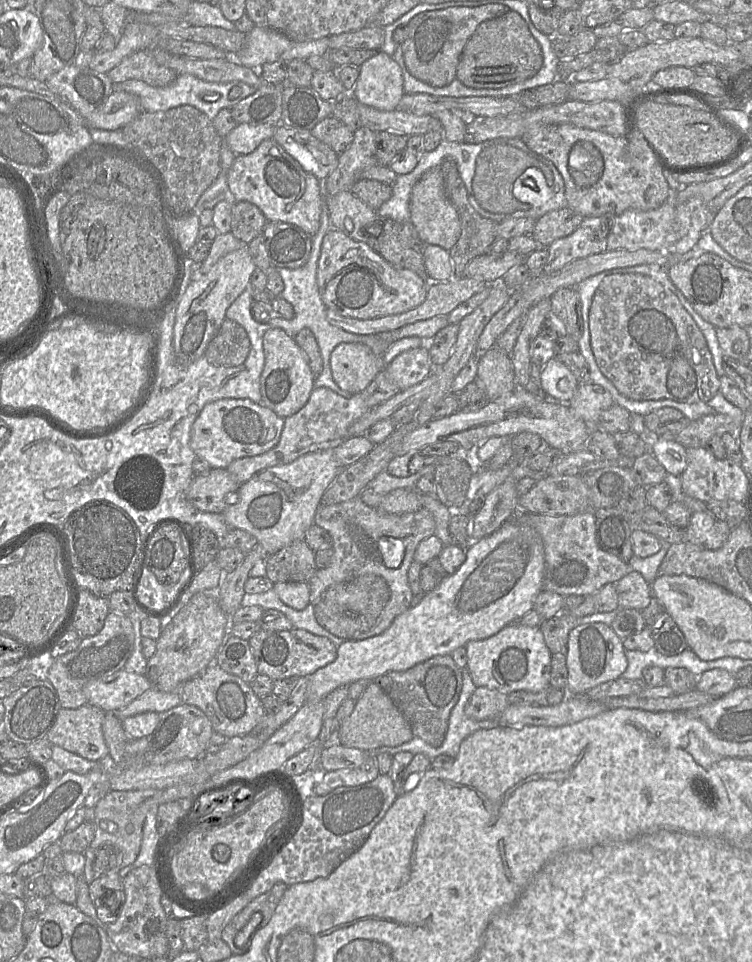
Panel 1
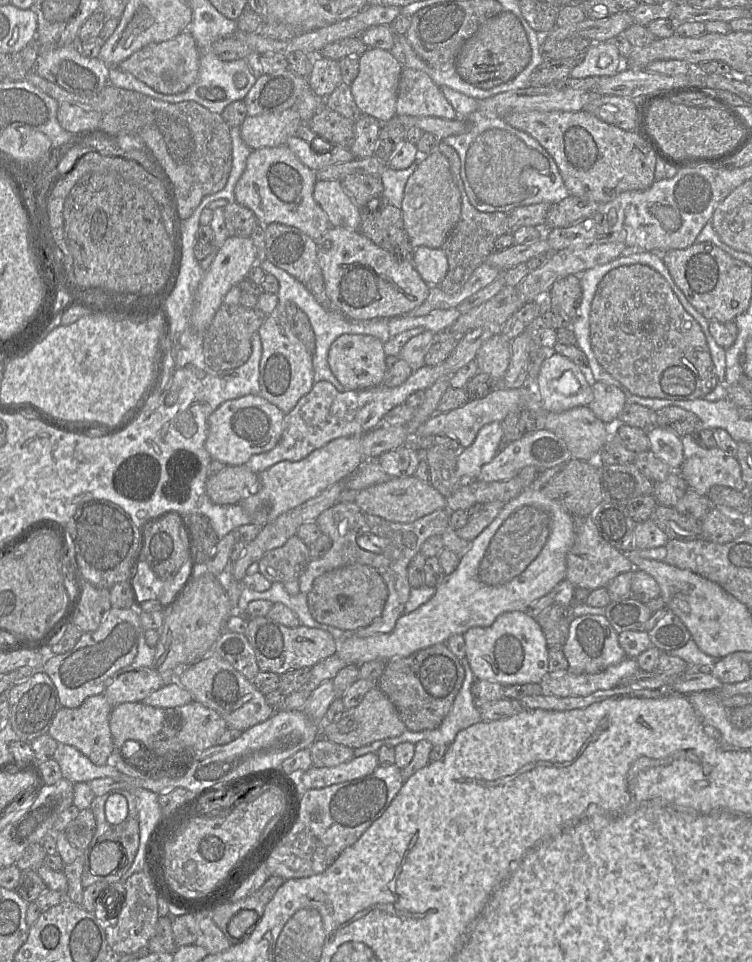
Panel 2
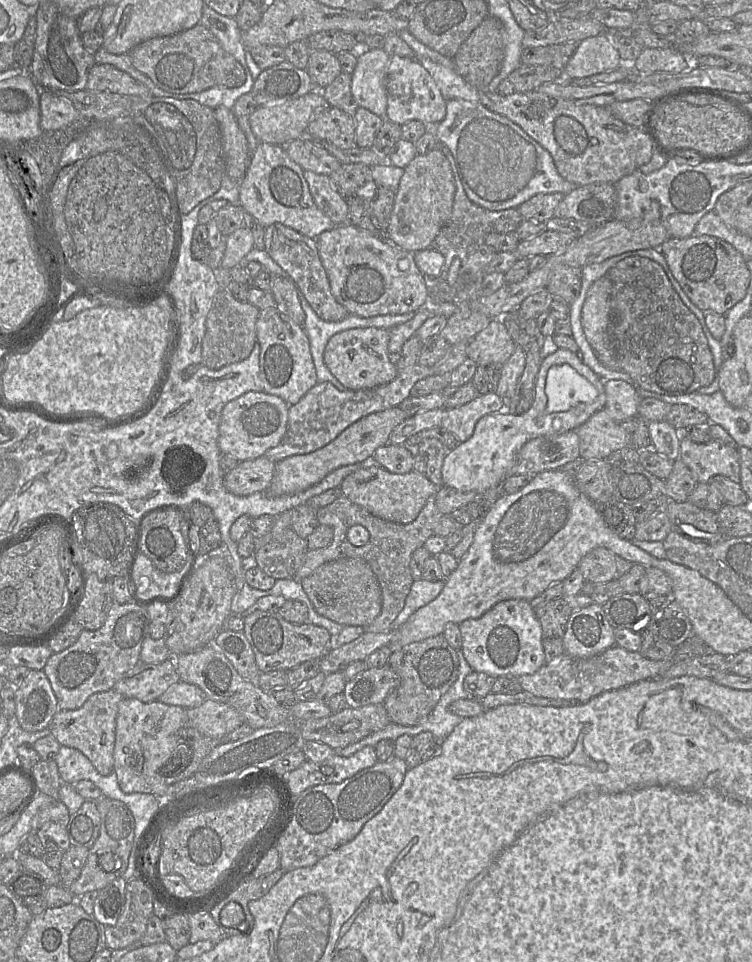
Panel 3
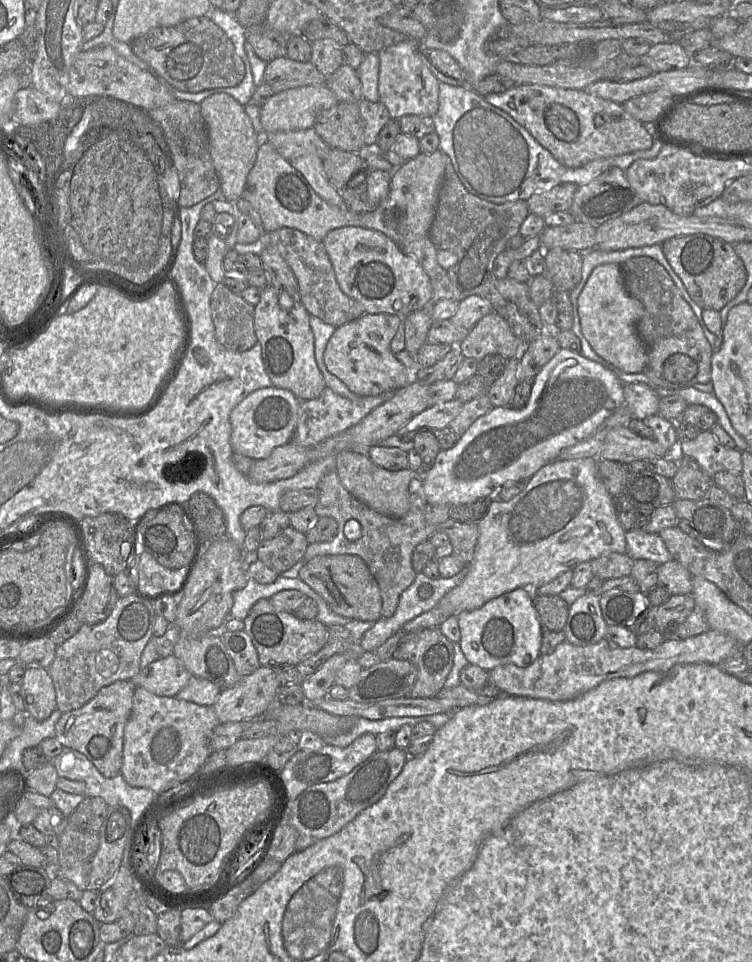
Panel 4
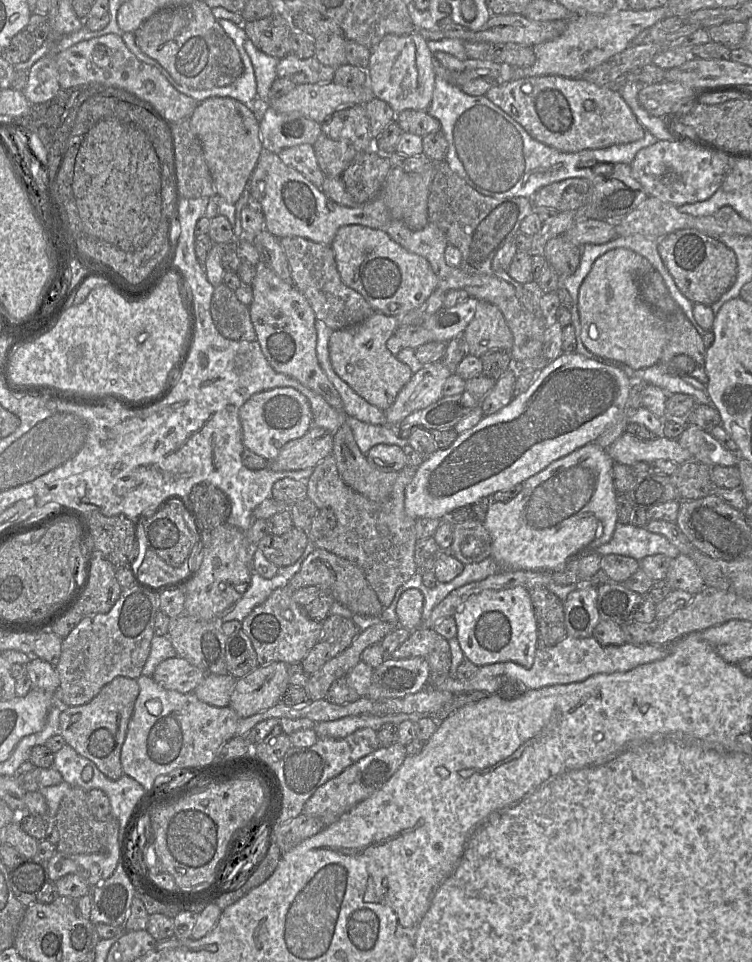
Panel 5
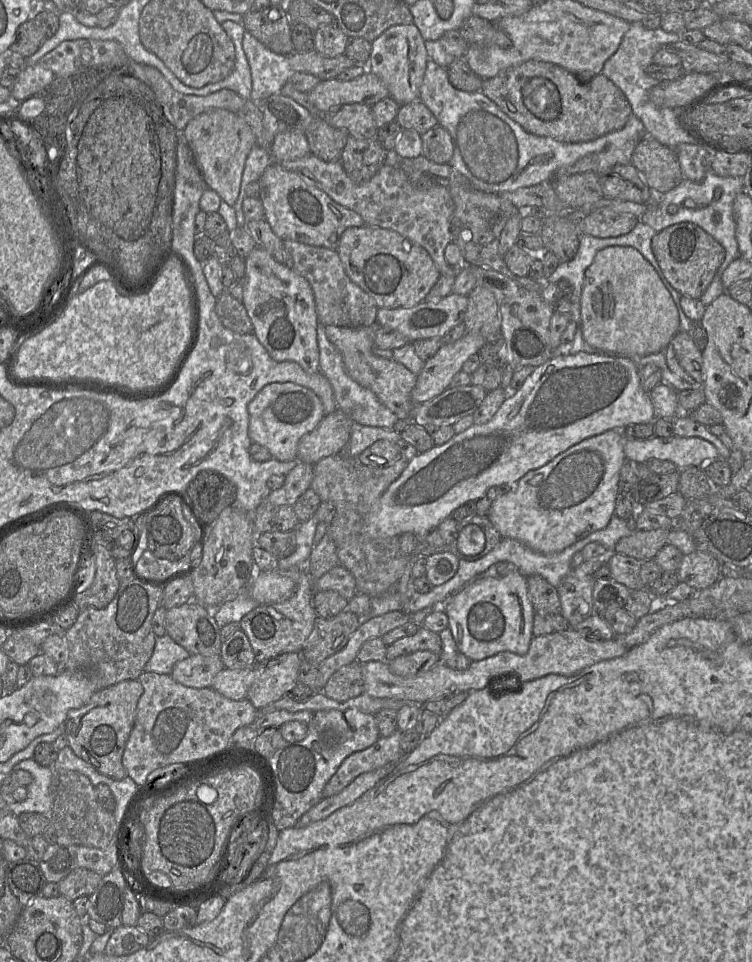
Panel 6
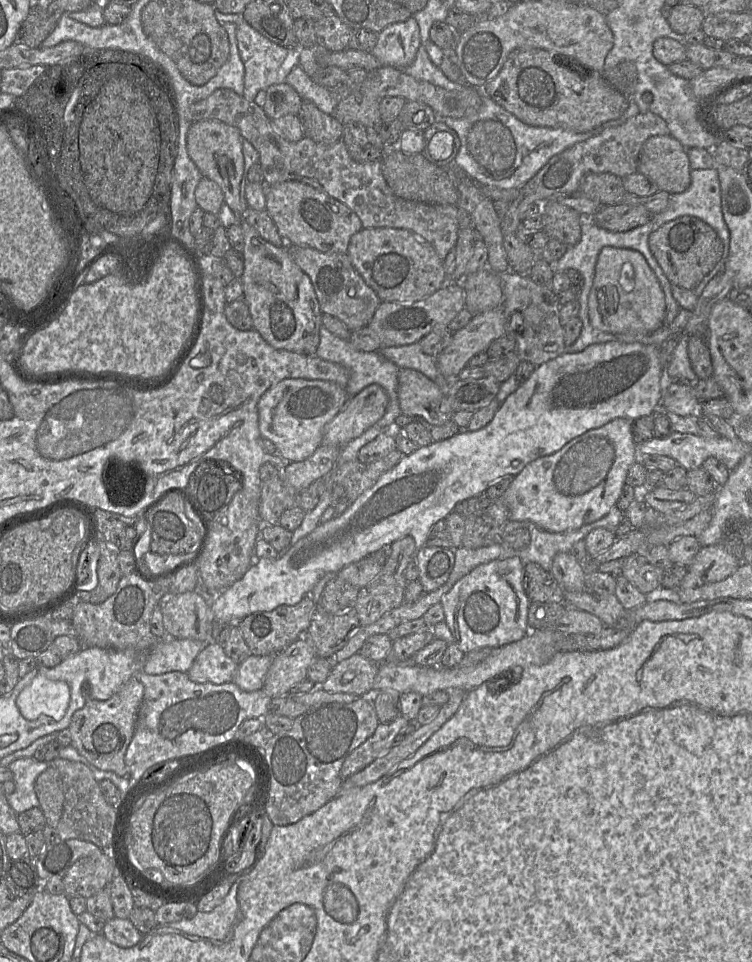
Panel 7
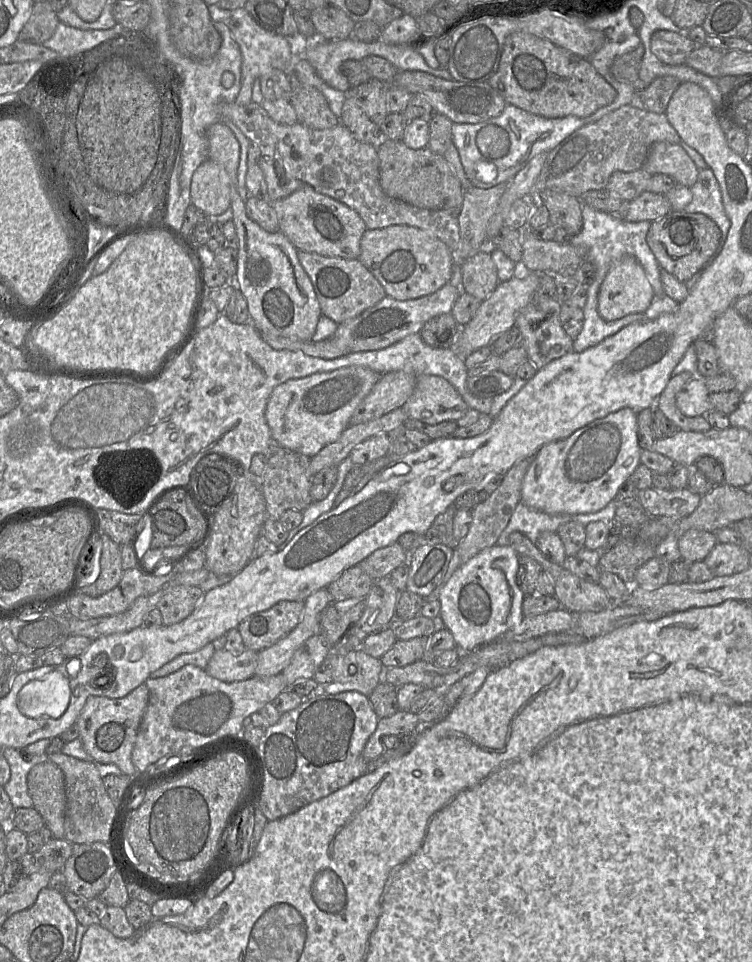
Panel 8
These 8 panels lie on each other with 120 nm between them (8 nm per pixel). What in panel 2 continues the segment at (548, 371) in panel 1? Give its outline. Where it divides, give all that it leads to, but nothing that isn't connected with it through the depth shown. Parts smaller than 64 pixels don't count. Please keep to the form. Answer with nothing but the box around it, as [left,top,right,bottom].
[538,351,594,413]

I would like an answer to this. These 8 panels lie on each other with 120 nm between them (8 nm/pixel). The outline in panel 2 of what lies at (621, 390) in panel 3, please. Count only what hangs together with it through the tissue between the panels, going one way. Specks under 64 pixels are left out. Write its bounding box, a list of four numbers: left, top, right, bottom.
[588,382,627,428]

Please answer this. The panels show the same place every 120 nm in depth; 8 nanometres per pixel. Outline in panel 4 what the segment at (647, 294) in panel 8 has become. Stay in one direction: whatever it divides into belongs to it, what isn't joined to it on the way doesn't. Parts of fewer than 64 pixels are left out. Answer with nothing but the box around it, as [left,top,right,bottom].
[578,263,647,374]

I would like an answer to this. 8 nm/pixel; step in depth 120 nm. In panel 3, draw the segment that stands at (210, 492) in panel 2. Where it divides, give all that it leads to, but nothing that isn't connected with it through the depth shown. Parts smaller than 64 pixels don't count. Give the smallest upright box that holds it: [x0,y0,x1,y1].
[224,456,275,496]

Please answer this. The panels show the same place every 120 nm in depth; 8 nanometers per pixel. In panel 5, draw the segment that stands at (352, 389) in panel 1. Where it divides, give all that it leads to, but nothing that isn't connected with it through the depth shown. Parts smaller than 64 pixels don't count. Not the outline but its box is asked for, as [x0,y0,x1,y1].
[329,312,413,411]

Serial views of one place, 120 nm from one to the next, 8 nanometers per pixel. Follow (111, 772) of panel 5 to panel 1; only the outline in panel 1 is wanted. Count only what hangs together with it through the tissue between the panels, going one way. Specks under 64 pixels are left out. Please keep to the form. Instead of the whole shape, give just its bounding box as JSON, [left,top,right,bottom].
[47,704,110,766]

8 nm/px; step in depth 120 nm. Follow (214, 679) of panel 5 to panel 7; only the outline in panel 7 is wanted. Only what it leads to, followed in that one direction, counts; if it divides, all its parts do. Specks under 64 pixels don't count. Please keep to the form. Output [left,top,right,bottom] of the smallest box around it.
[232,655,274,692]

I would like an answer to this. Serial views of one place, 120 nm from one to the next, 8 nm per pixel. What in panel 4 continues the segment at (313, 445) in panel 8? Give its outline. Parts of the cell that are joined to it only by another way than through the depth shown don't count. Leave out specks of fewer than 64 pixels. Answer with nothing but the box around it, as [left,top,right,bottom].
[230,387,301,460]

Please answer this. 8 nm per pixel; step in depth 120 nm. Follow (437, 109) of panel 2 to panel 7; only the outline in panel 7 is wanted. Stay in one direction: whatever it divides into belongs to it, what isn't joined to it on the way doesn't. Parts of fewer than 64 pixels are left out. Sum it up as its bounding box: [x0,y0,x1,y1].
[371,16,420,69]

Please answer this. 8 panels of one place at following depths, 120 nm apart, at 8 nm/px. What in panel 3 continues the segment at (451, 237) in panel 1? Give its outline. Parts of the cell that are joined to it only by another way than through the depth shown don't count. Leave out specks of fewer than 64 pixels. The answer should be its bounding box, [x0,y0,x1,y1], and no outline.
[387,147,454,252]

